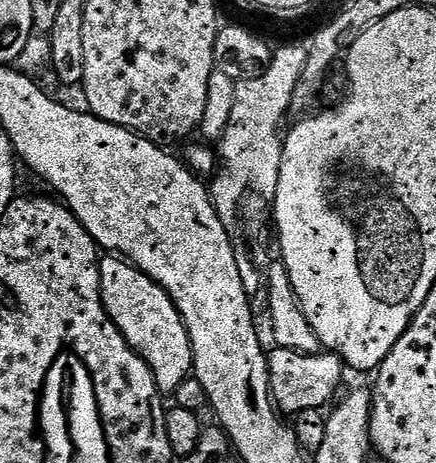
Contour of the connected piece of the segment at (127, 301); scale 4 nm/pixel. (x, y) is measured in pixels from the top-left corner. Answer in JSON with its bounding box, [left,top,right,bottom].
[100,254,193,394]

